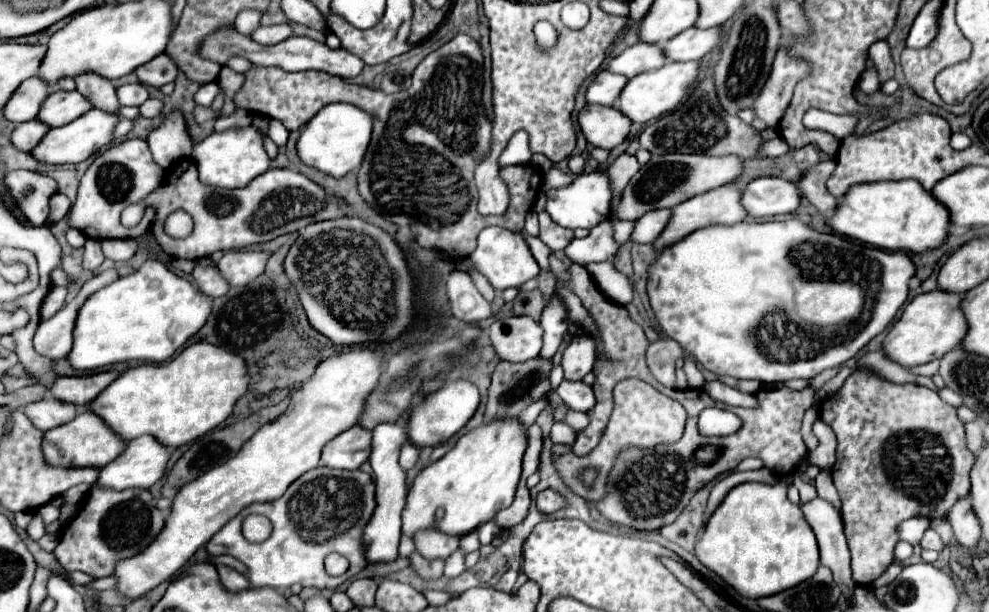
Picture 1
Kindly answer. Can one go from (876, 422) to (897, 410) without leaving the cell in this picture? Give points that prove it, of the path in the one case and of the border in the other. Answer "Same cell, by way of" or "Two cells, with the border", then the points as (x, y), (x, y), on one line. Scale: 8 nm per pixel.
Same cell, by way of (886, 418)

